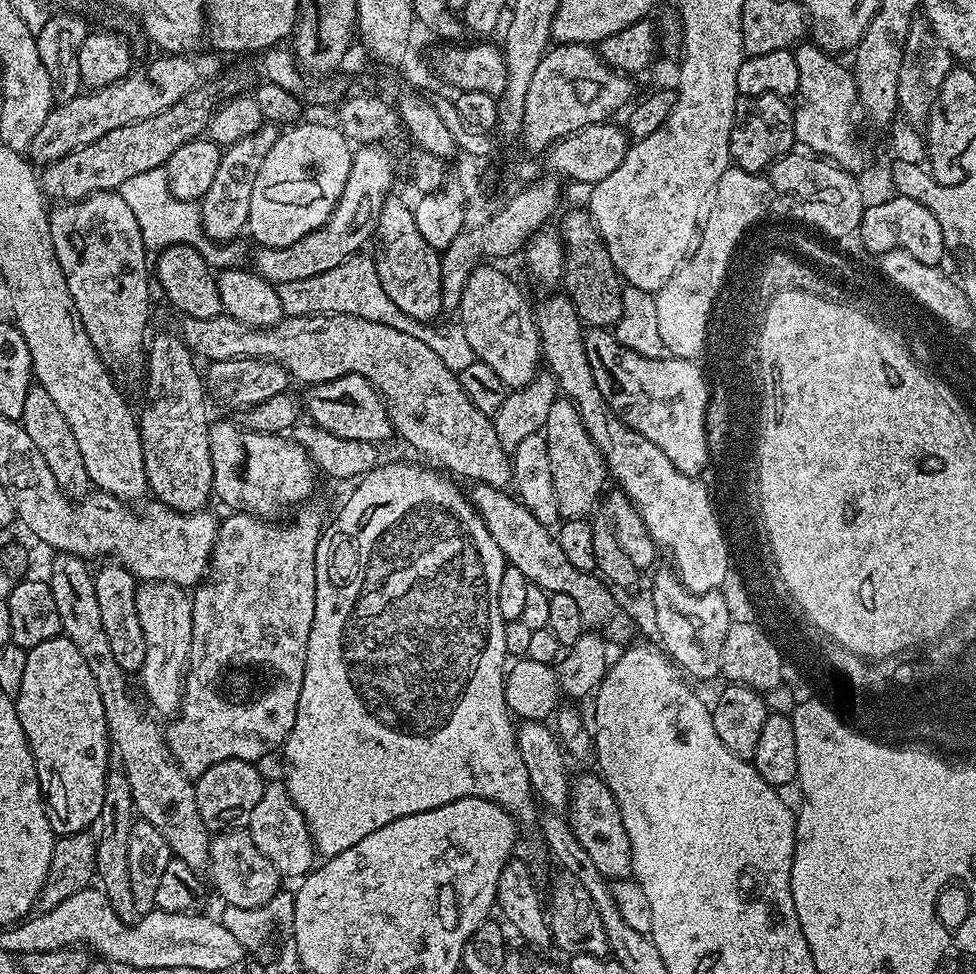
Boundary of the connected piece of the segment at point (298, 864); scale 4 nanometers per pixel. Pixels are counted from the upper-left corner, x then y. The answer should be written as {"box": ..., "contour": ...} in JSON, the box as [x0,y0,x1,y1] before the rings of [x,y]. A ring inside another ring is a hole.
{"box":[246,783,314,878],"contour":[[[265,783],[262,798],[258,798],[258,806],[254,806],[254,814],[250,814],[250,822],[246,827],[254,838],[254,846],[258,846],[258,850],[262,850],[262,854],[266,854],[270,862],[274,862],[281,877],[303,878],[312,871],[314,867],[312,835],[308,833],[304,815],[294,806],[283,783]]]}

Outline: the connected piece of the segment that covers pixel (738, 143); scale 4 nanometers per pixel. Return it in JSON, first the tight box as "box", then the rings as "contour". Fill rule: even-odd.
{"box":[730,94,796,174],"contour":[[[774,94],[740,96],[730,130],[730,154],[735,167],[760,174],[771,168],[773,160],[788,155],[796,144],[795,121],[793,105],[785,97]]]}

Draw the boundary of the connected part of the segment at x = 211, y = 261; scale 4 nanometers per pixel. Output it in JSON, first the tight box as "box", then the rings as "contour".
{"box":[118,167,248,270],"contour":[[[167,167],[146,170],[146,174],[138,174],[122,182],[118,191],[126,206],[130,206],[134,218],[138,218],[138,230],[142,234],[142,242],[149,250],[163,250],[169,248],[171,244],[185,244],[198,250],[198,254],[202,254],[208,267],[213,270],[237,267],[241,263],[239,260],[248,252],[247,246],[242,242],[243,239],[217,242],[204,233],[199,203],[176,200],[174,194],[170,194]]]}

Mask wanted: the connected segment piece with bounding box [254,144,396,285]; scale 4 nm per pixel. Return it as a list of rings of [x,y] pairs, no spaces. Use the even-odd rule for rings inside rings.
[[[361,144],[352,153],[352,165],[342,198],[334,206],[330,218],[318,230],[298,238],[285,248],[257,247],[254,271],[272,285],[282,282],[294,282],[302,278],[314,278],[326,270],[334,270],[344,260],[350,260],[361,251],[367,240],[376,234],[378,214],[382,206],[393,195],[392,183],[396,180],[396,168],[392,165],[392,156],[380,144]]]

